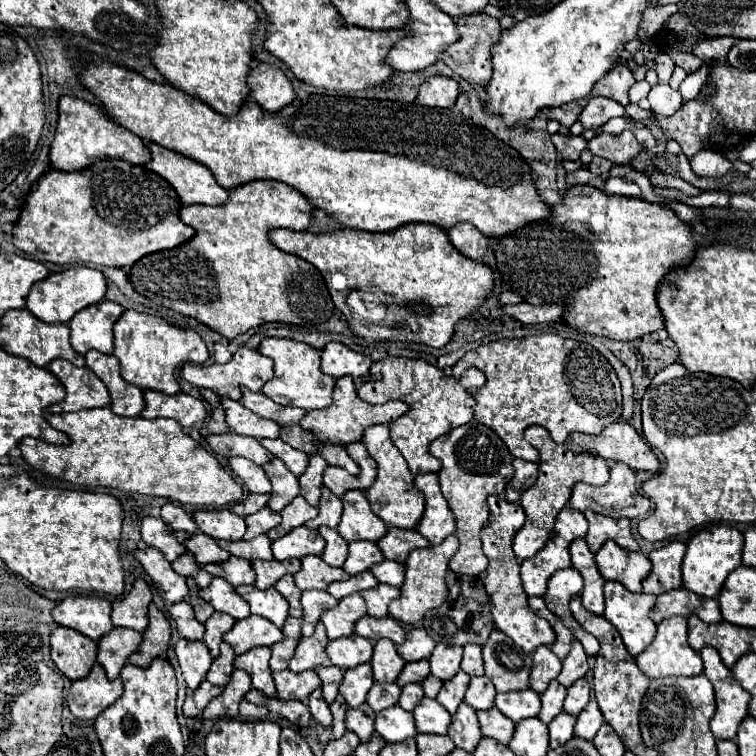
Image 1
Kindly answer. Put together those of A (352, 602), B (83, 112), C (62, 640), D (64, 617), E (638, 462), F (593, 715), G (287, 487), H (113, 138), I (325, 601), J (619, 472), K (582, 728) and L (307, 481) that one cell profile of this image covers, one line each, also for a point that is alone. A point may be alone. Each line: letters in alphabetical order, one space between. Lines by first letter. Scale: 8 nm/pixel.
A
B H
C
D
E
F K
G
I
J
L

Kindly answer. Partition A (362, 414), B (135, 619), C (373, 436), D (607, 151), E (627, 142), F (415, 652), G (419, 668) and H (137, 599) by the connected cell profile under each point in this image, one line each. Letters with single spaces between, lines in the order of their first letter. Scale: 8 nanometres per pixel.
A
B H
C
D E
F
G

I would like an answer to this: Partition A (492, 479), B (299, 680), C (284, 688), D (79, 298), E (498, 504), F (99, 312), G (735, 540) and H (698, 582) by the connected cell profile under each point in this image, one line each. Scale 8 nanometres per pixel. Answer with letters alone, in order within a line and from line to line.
A
B C
D
E
F
G H

